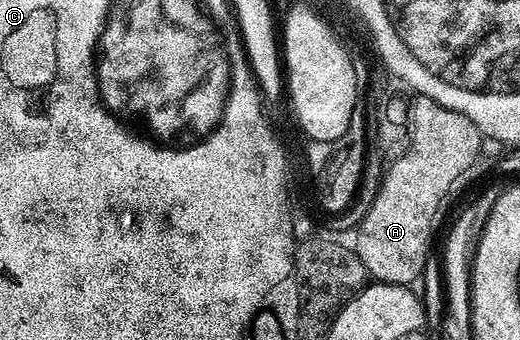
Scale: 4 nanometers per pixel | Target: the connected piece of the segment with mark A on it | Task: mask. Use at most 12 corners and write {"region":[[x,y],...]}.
{"region":[[426,96],[407,154],[368,201],[356,249],[382,284],[412,285],[450,185],[481,131]]}

